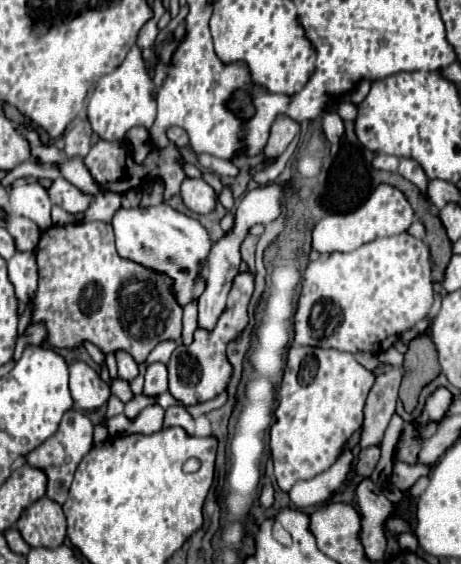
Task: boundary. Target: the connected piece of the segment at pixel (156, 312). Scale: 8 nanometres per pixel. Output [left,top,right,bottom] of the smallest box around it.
[31,222,183,364]

